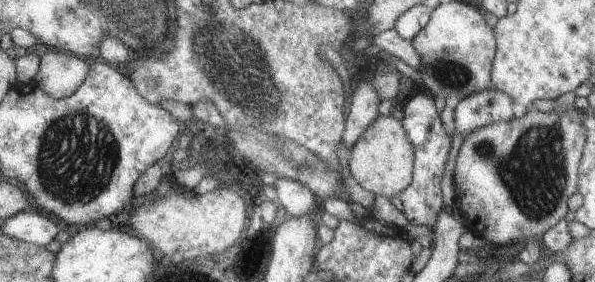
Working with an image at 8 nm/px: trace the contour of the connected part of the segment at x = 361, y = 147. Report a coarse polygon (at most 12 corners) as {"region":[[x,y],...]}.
{"region":[[401,122],[366,128],[347,161],[356,183],[391,199],[412,183]]}

